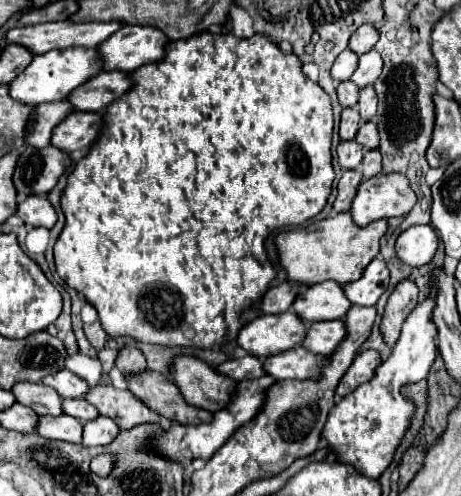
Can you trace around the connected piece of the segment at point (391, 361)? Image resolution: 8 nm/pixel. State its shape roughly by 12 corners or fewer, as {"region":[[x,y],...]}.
{"region":[[431,293],[389,359],[329,411],[339,461],[379,479],[415,403],[403,387],[437,357]]}

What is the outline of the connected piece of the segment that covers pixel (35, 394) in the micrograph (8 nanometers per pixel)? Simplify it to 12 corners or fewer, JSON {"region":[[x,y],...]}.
{"region":[[15,383],[37,415],[61,415],[61,395],[43,383]]}

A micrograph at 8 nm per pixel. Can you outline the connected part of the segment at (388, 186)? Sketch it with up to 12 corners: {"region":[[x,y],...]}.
{"region":[[401,173],[359,185],[351,213],[359,227],[407,215],[417,195]]}

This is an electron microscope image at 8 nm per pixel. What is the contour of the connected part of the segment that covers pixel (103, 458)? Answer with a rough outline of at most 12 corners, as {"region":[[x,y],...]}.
{"region":[[97,455],[91,461],[91,471],[107,475],[115,457]]}

